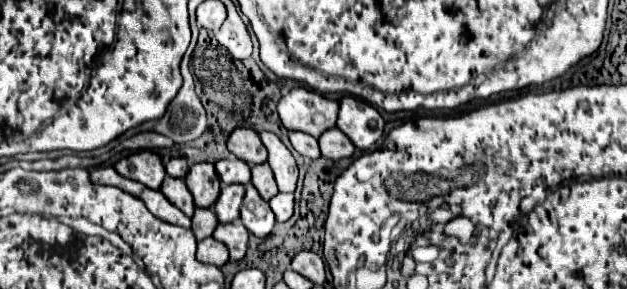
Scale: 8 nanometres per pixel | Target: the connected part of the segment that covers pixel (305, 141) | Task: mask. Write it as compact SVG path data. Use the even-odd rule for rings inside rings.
M289 132L289 140L291 140L291 146L305 158L309 160L315 160L321 156L319 152L319 144L313 136L305 134L305 132Z

